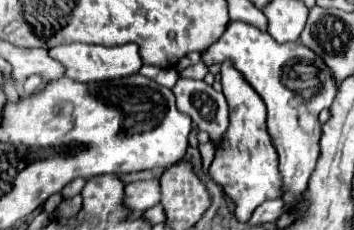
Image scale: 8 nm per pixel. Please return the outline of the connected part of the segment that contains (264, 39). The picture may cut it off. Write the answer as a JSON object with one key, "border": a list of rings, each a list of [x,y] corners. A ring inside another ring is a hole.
{"border":[[[244,21],[228,23],[224,35],[202,53],[206,65],[222,65],[226,59],[242,73],[268,107],[268,131],[280,155],[284,201],[296,209],[320,155],[322,123],[318,115],[322,109],[328,109],[336,97],[332,73],[328,73],[324,61],[302,43],[278,45],[268,33]]]}

